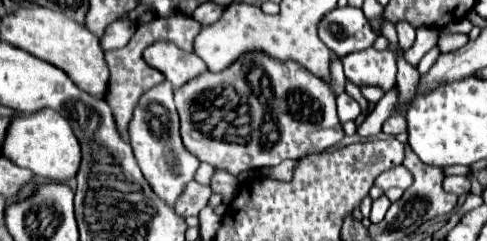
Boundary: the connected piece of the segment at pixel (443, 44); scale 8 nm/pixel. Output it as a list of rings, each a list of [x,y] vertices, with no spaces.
[[[442,33],[438,39],[438,49],[440,53],[450,53],[456,51],[460,47],[464,47],[468,43],[468,35],[462,33]]]

